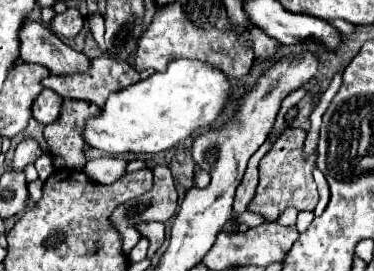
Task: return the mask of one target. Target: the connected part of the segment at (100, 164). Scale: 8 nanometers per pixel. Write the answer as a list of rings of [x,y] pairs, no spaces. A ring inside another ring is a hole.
[[[97,158],[87,162],[85,174],[99,184],[113,184],[123,176],[125,166],[127,166],[125,158]]]

